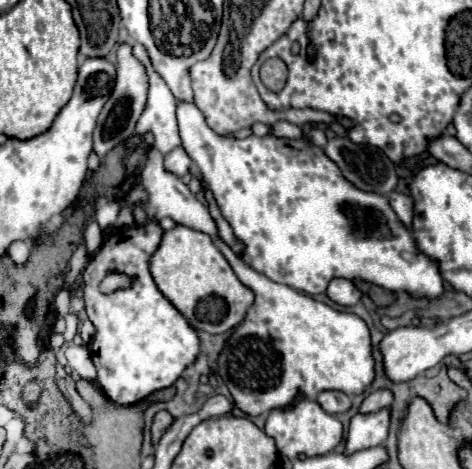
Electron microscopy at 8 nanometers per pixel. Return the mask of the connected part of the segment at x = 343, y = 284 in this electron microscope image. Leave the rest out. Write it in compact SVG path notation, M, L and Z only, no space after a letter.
M334 278L328 284L326 292L340 306L354 306L360 300L360 296L362 296L362 292L350 280L346 280L346 278Z

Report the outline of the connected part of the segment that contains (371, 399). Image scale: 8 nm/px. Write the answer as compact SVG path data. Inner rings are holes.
M376 390L376 392L372 392L366 400L364 400L364 404L362 404L362 408L360 408L360 412L376 412L376 410L382 410L382 408L386 408L386 406L390 406L392 404L392 400L394 400L394 396L392 396L392 392L390 390Z

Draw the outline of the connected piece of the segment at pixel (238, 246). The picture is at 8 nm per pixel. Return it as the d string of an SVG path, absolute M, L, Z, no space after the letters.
M194 172L192 176L198 178L200 184L202 184L202 190L204 190L204 194L206 194L206 202L208 202L208 210L210 210L210 214L212 214L216 226L218 226L218 238L220 238L224 244L228 244L238 256L242 256L242 254L244 254L244 244L234 236L232 226L224 220L224 216L222 216L222 212L220 212L220 208L218 208L218 204L216 204L216 200L214 200L214 196L210 194L210 188L208 188L206 180L202 178L200 172Z

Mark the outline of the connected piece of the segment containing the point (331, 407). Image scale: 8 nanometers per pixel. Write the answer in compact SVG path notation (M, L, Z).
M320 392L318 394L318 404L328 412L328 414L340 414L340 412L346 412L350 410L352 402L346 394L342 392Z

